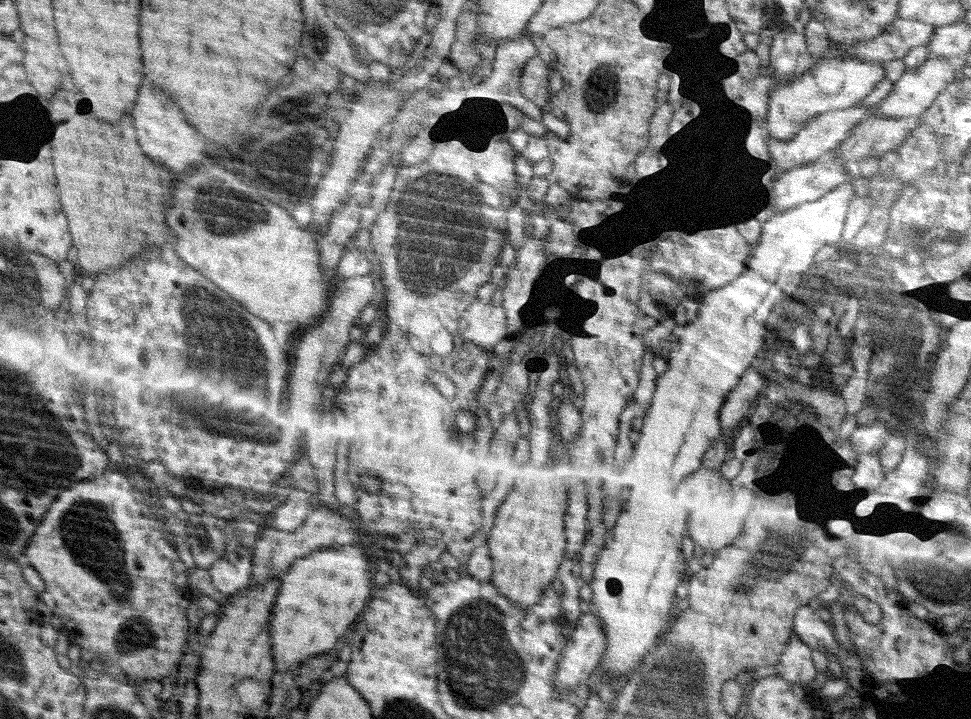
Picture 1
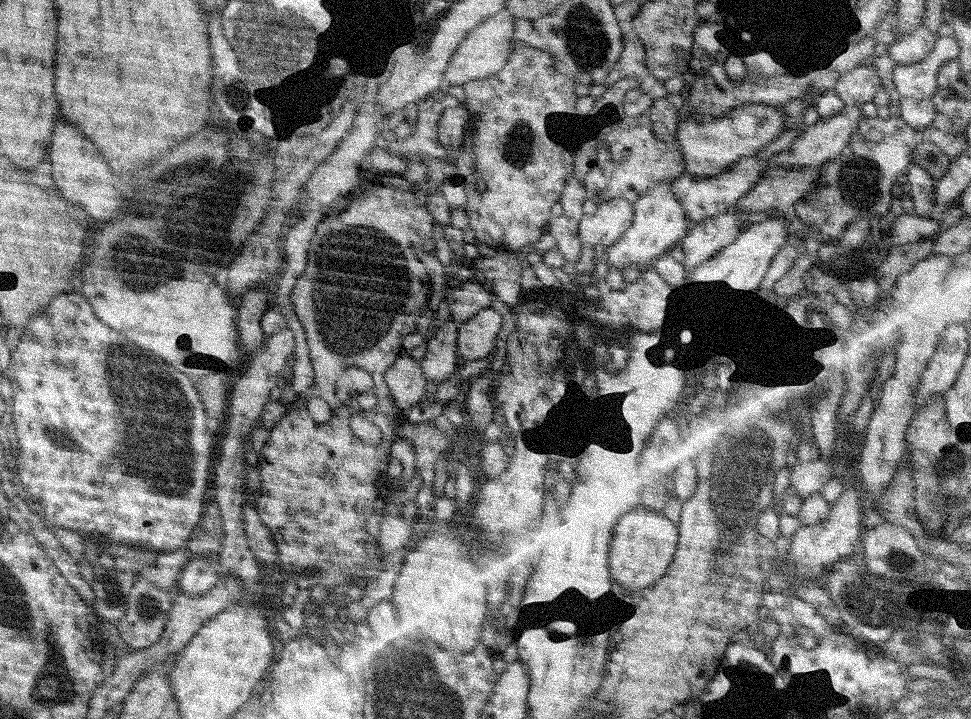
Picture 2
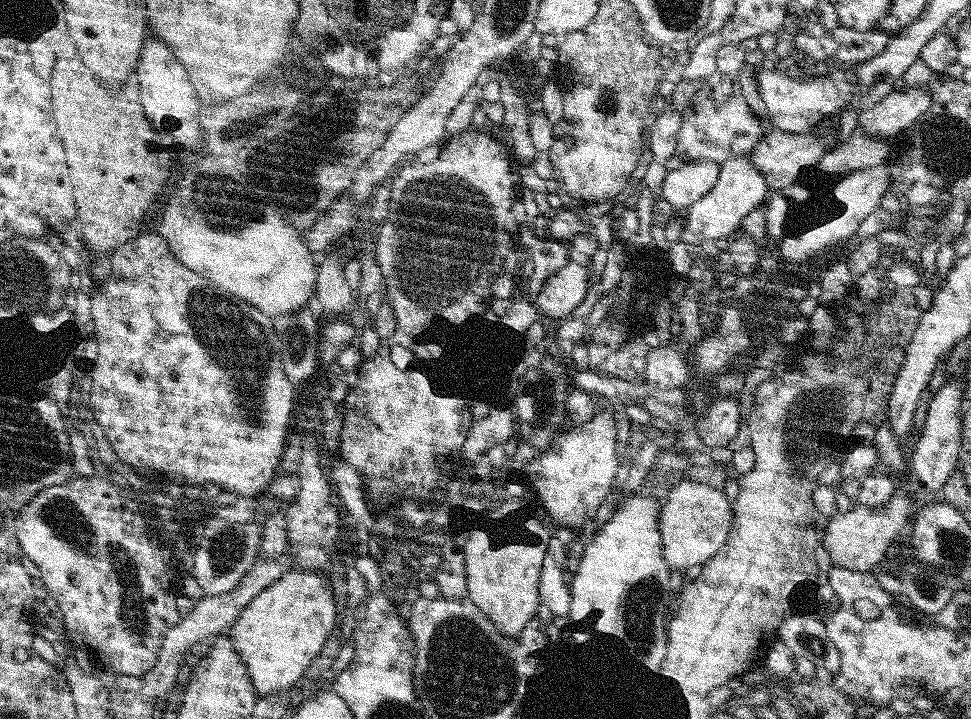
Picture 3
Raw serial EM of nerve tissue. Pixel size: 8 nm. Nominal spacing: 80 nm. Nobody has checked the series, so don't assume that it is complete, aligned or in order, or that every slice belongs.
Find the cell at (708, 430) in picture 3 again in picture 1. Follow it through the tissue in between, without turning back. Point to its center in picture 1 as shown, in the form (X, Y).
(739, 403)

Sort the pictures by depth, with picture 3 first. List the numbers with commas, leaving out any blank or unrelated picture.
3, 2, 1

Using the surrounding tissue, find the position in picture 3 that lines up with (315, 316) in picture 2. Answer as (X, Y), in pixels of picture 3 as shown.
(401, 264)

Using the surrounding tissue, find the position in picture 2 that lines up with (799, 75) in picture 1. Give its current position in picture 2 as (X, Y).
(718, 119)

